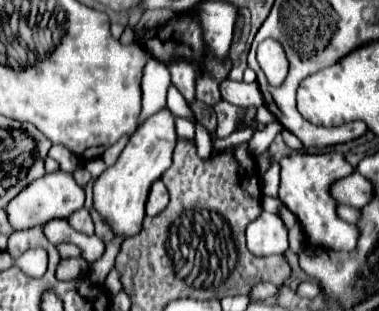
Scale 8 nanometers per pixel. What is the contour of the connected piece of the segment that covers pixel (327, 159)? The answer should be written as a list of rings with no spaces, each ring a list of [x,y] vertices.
[[[340,152],[324,154],[290,154],[280,160],[280,188],[278,196],[284,200],[286,208],[300,220],[306,232],[308,246],[324,246],[332,250],[352,250],[358,240],[358,228],[340,220],[336,214],[336,200],[328,194],[334,180],[352,174],[354,168],[346,162]]]

